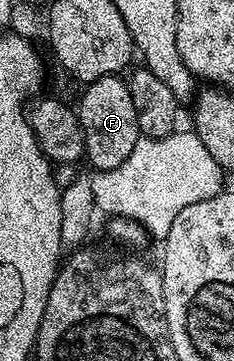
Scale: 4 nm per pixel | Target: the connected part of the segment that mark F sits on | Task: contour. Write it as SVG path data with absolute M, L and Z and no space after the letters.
M121 75L105 76L93 80L81 89L82 97L76 103L78 121L84 134L86 147L85 159L90 160L91 169L97 171L112 170L120 166L140 137L136 122L136 106L132 106L130 85Z

